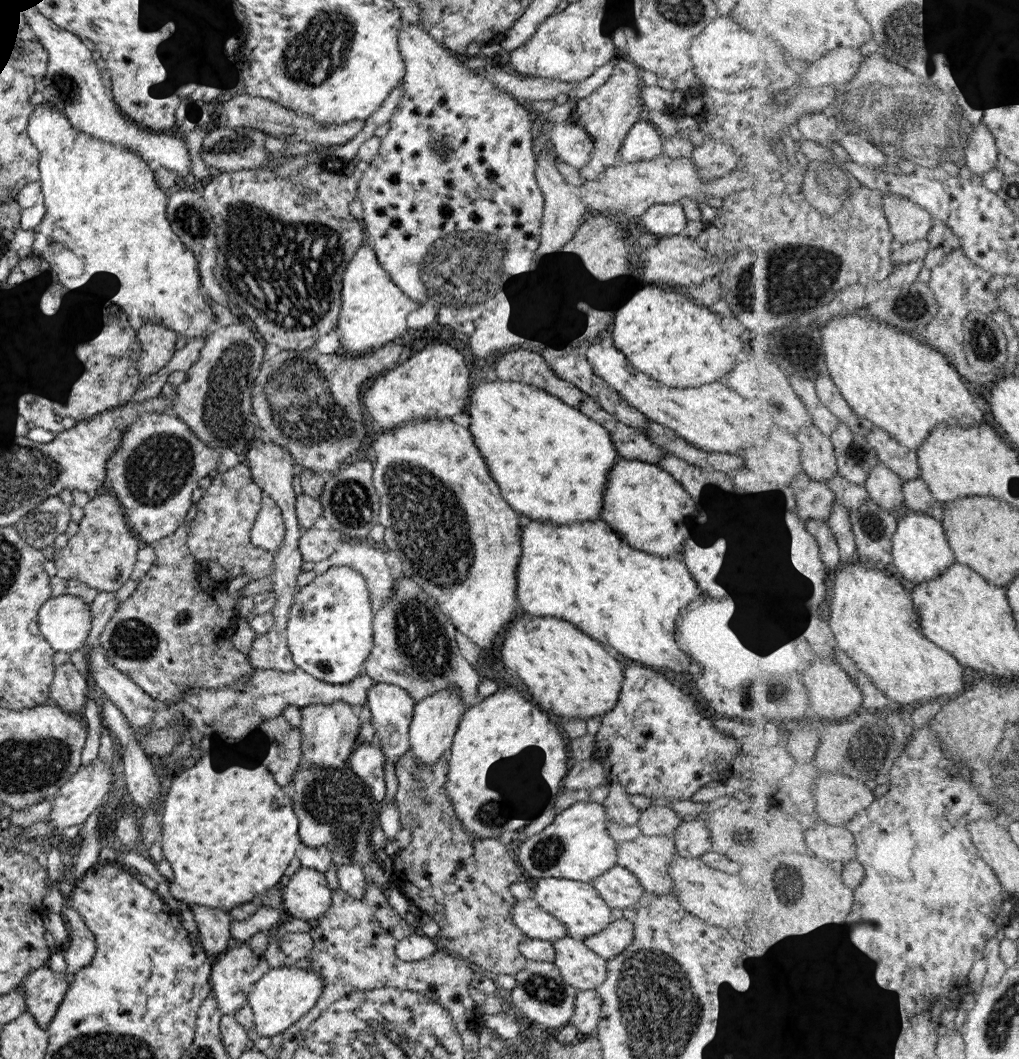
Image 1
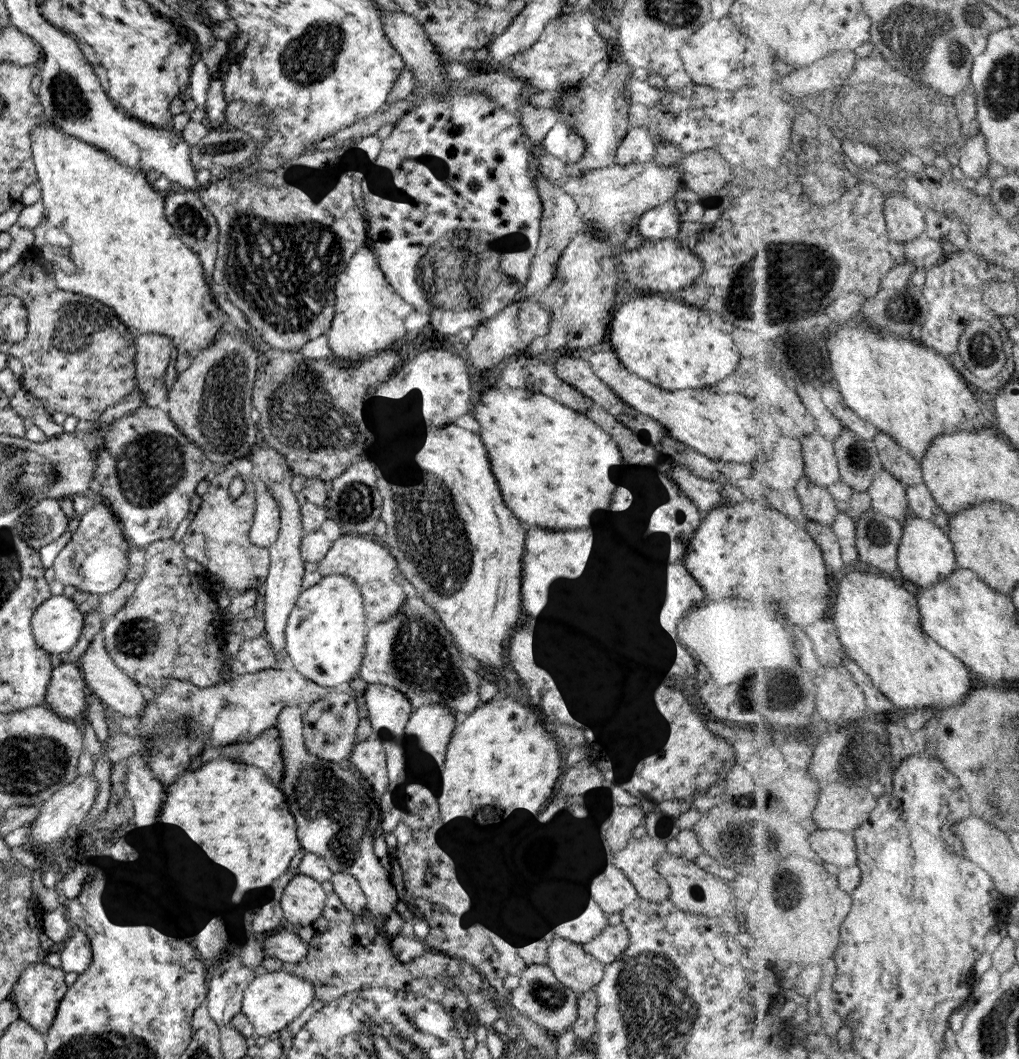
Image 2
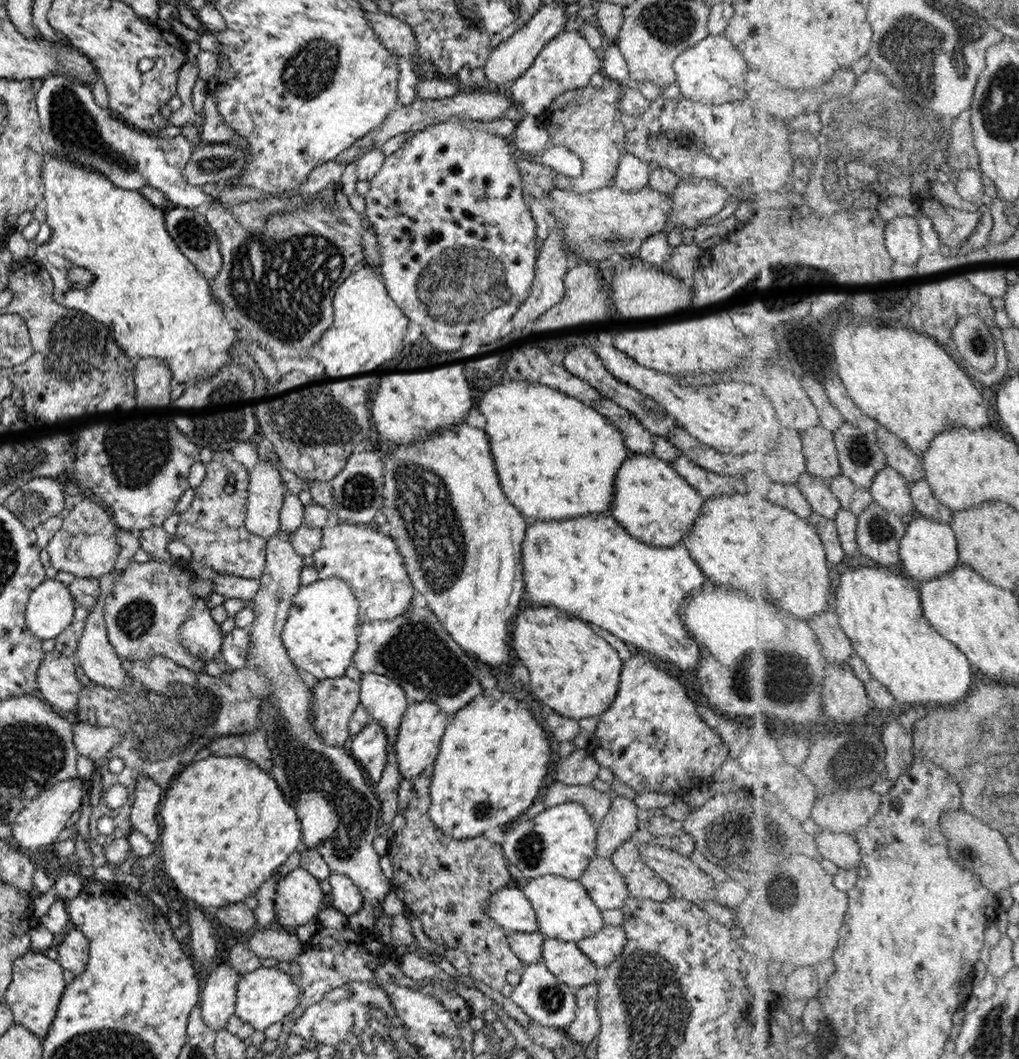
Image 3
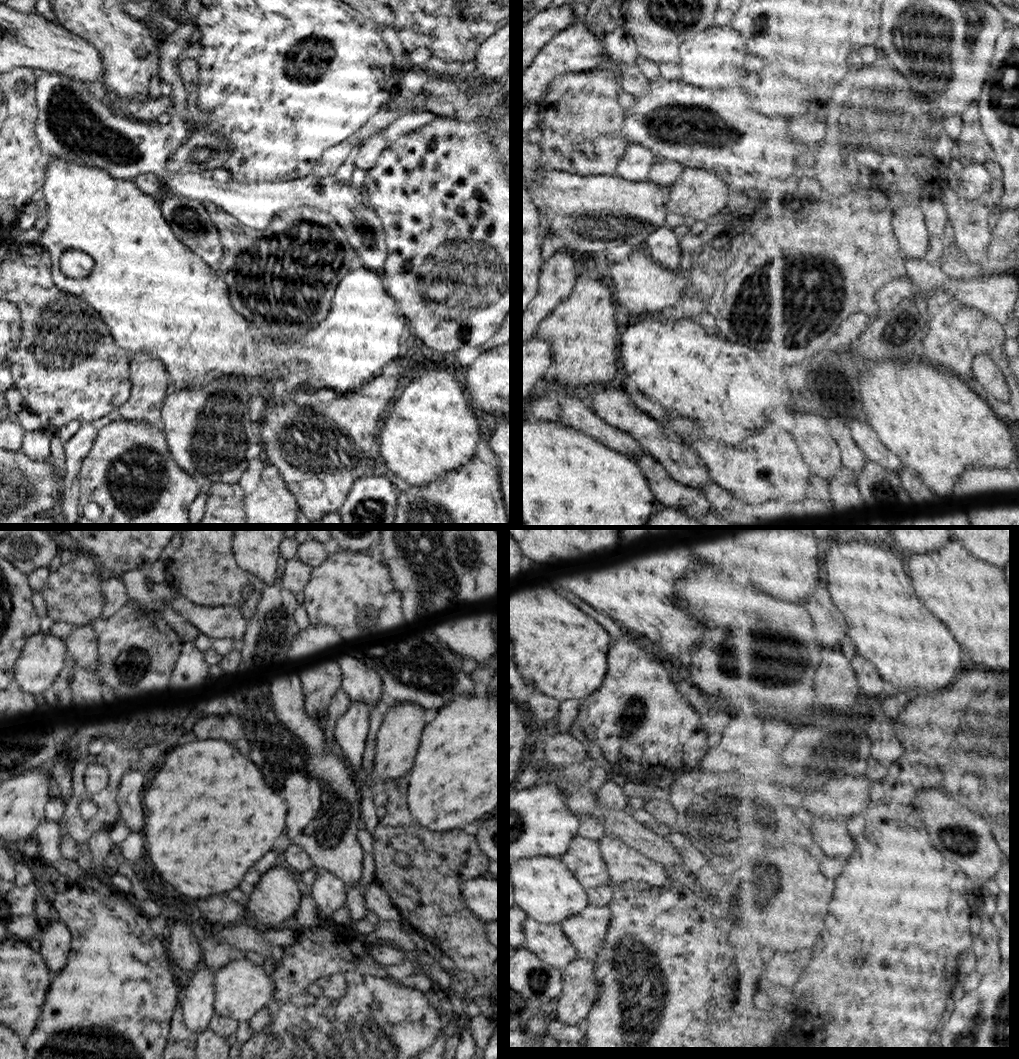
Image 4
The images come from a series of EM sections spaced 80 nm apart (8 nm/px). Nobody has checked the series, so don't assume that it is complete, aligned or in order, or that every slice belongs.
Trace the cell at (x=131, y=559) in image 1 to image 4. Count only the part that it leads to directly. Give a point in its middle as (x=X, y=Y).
(x=73, y=594)

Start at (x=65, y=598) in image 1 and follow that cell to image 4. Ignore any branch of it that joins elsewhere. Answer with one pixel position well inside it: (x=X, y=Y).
(x=42, y=659)

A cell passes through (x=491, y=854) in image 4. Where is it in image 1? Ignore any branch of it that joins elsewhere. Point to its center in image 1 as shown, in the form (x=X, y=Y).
(x=574, y=846)

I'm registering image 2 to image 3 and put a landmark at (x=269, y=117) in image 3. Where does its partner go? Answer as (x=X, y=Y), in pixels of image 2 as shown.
(x=267, y=104)

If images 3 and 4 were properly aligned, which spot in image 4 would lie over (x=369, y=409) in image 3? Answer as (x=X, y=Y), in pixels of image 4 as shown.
(x=375, y=434)

